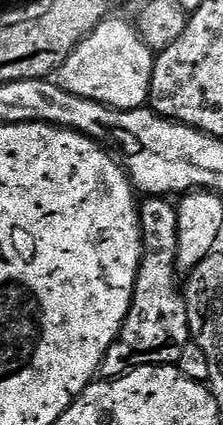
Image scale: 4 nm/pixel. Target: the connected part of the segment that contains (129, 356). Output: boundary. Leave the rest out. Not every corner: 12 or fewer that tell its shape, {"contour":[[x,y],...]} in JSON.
{"contour":[[139,206],[143,255],[103,380],[173,366],[192,341],[177,209]]}

